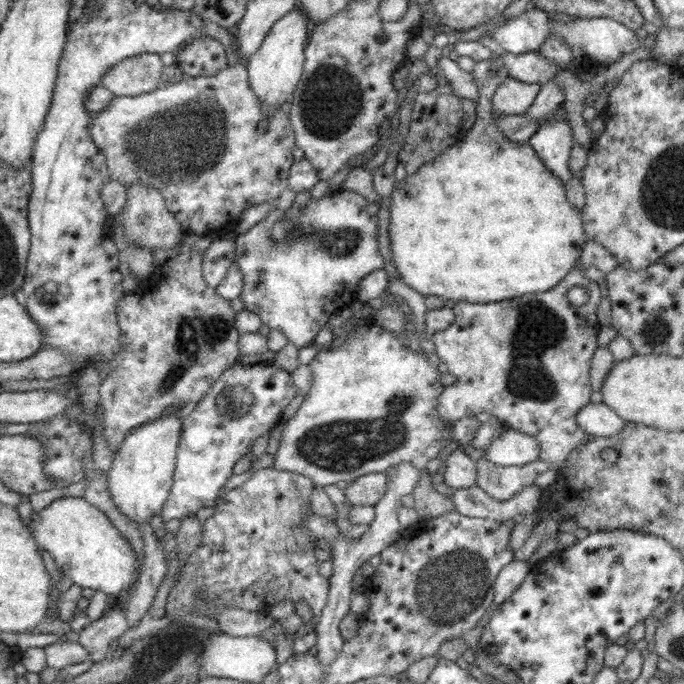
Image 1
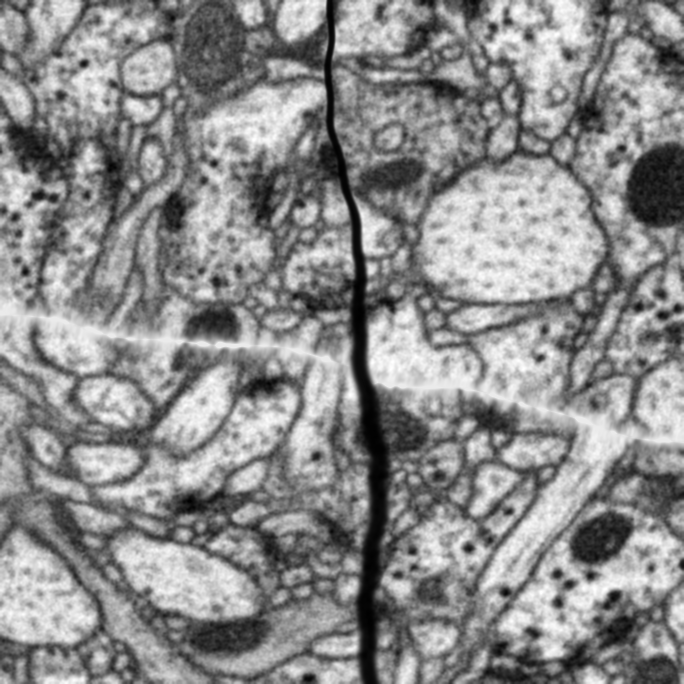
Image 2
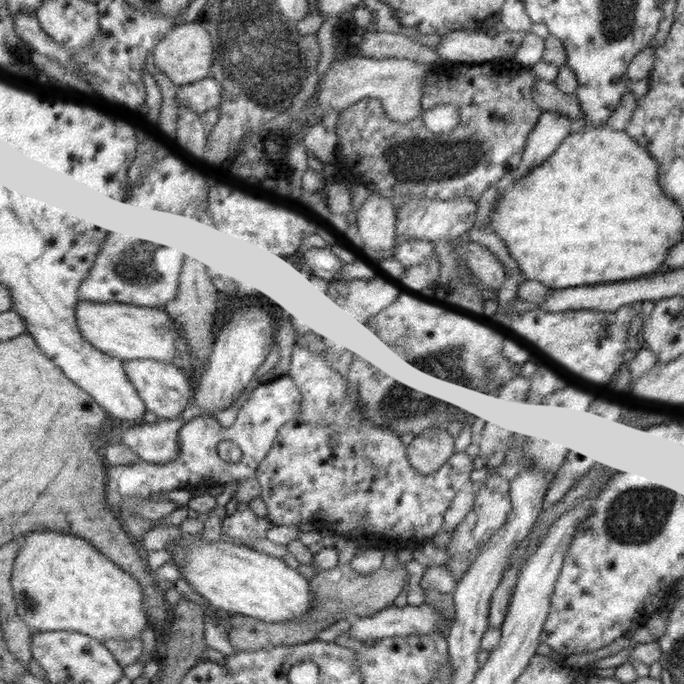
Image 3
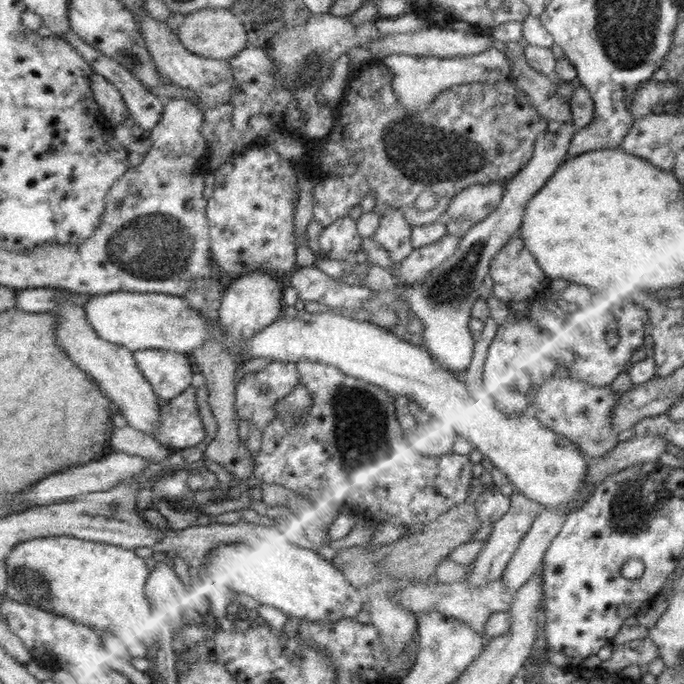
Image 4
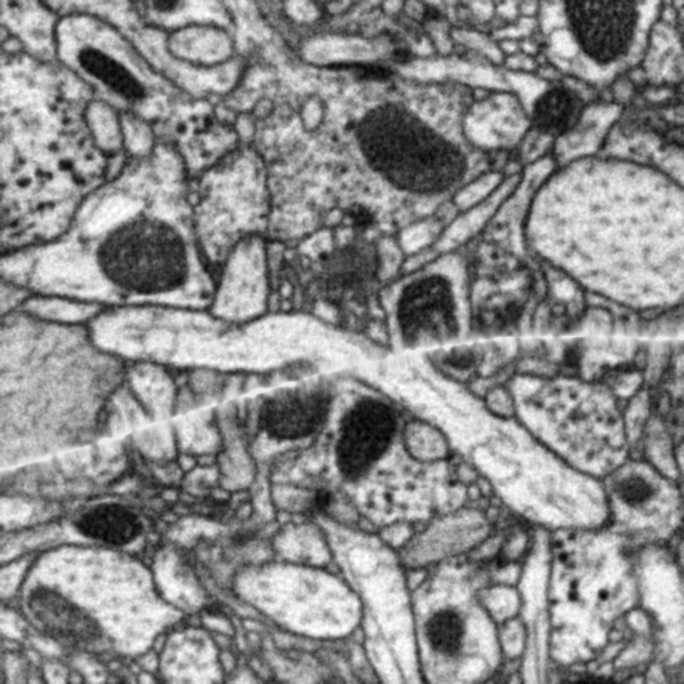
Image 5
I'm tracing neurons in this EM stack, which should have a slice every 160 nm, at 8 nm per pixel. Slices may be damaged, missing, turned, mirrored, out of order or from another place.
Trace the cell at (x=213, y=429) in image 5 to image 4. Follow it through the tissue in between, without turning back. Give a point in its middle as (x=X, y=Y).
(x=180, y=426)

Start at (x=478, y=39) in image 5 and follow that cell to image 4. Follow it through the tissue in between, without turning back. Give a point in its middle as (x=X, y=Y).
(x=541, y=91)

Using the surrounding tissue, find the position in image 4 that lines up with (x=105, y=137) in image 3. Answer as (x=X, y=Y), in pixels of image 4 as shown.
(x=96, y=153)

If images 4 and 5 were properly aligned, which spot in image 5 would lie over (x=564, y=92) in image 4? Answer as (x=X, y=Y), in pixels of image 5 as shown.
(x=544, y=95)

